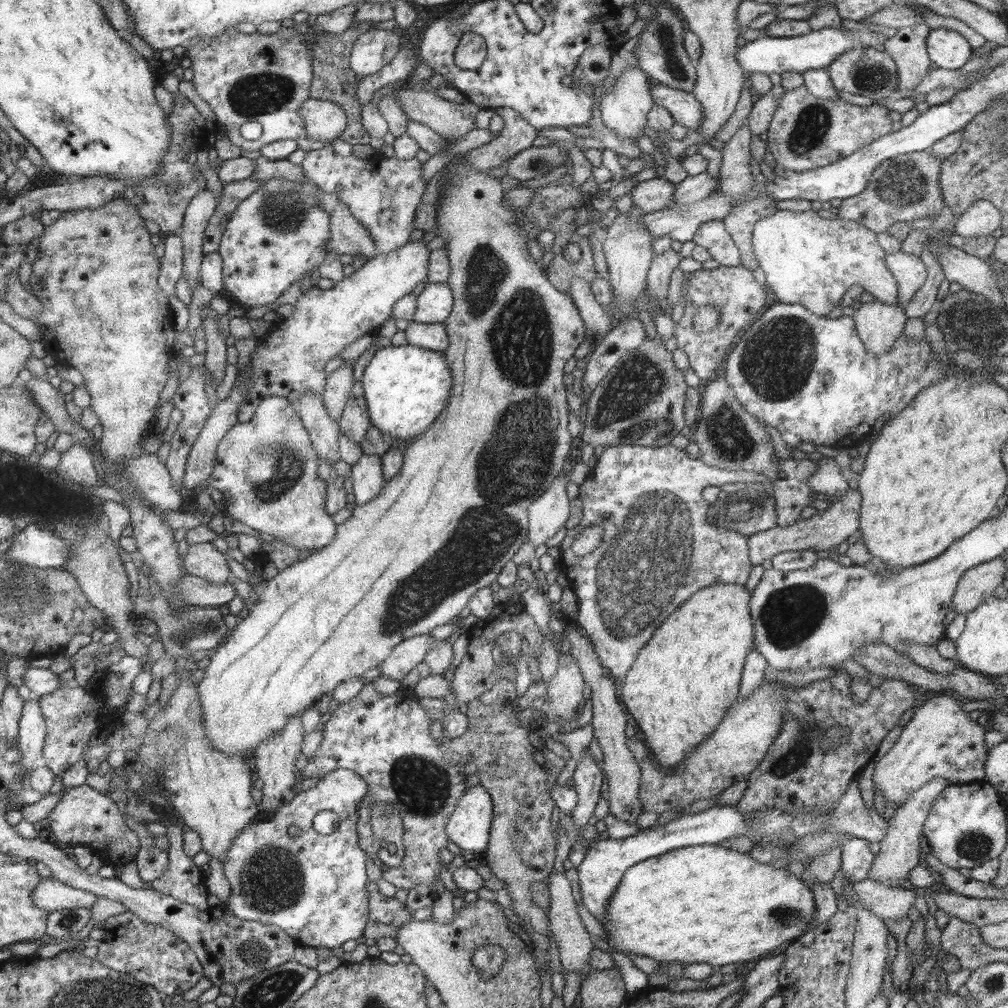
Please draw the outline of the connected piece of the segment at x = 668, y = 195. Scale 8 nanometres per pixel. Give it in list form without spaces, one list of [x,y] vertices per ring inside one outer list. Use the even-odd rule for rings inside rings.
[[[664,176],[639,182],[631,190],[633,206],[637,206],[644,213],[670,207],[675,201],[676,186]]]

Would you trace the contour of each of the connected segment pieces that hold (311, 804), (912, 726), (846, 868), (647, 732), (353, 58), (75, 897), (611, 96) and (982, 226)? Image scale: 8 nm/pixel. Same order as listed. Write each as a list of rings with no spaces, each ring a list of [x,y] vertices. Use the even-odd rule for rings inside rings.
[[[336,769],[327,773],[310,790],[301,790],[292,802],[268,815],[260,813],[232,842],[231,850],[222,861],[222,868],[229,880],[232,894],[228,897],[227,907],[240,919],[263,924],[274,924],[287,932],[301,946],[316,949],[340,948],[348,940],[363,936],[369,919],[368,877],[366,861],[368,857],[358,846],[358,804],[364,800],[368,784],[356,771]],[[323,811],[332,811],[340,817],[340,827],[332,834],[318,834],[313,829],[313,819]],[[296,825],[300,834],[290,838],[288,829]]]
[[[942,692],[942,695],[916,707],[913,717],[903,726],[902,733],[894,746],[876,763],[874,776],[872,776],[874,791],[879,792],[884,800],[900,807],[911,798],[912,794],[922,789],[924,784],[940,777],[946,779],[950,785],[965,785],[985,779],[985,760],[989,748],[984,742],[984,734],[989,727],[972,721],[969,713],[960,707],[963,701],[955,694]]]
[[[848,838],[848,841],[842,845],[840,873],[851,882],[858,882],[869,878],[868,873],[875,864],[876,856],[871,853],[870,842],[866,839]]]
[[[719,584],[708,586],[708,588],[700,589],[694,596],[686,601],[674,613],[668,616],[667,620],[655,630],[655,634],[646,646],[639,650],[638,657],[635,658],[634,664],[631,666],[627,676],[617,682],[618,696],[623,698],[624,706],[630,711],[635,723],[640,728],[639,732],[644,734],[644,740],[651,746],[651,753],[655,756],[655,761],[666,770],[673,770],[680,764],[683,764],[692,753],[702,745],[708,737],[714,734],[715,730],[722,720],[722,716],[727,714],[727,710],[731,704],[736,702],[740,694],[740,686],[742,686],[743,669],[746,667],[747,657],[754,652],[755,646],[755,627],[754,619],[751,617],[751,591],[745,586],[736,584]]]
[[[370,28],[361,34],[350,51],[349,67],[361,77],[376,74],[401,50],[402,38],[392,30]]]
[[[55,878],[39,882],[32,897],[36,905],[50,914],[68,908],[90,908],[98,900],[98,896],[91,891],[68,886]]]
[[[630,60],[628,63],[631,63],[631,68],[626,69],[618,77],[610,93],[600,96],[599,105],[604,126],[611,128],[624,140],[635,142],[637,136],[643,134],[644,126],[647,125],[648,115],[654,109],[654,96],[651,94],[651,86],[654,82],[645,71],[636,68]]]
[[[974,201],[953,224],[953,232],[964,238],[992,235],[994,230],[1001,228],[1003,213],[991,202]]]

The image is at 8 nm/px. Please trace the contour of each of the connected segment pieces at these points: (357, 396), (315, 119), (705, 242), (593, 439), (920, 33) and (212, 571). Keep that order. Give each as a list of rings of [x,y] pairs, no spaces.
[[[356,381],[351,388],[347,405],[344,407],[343,414],[338,421],[340,431],[346,433],[350,440],[364,443],[367,431],[372,428],[367,411],[367,404],[363,395],[362,382]]]
[[[310,98],[303,103],[302,116],[311,141],[327,144],[346,132],[347,113],[335,103]]]
[[[713,220],[702,224],[692,242],[705,248],[711,258],[720,265],[737,267],[741,265],[741,254],[736,243],[731,239],[723,221]]]
[[[648,337],[642,346],[626,354],[592,391],[578,440],[592,449],[602,445],[667,446],[686,426],[684,400],[688,389],[682,372],[672,362],[672,352]]]
[[[926,22],[897,29],[896,35],[884,42],[885,50],[898,66],[899,86],[895,93],[897,98],[906,97],[930,71],[932,61],[927,54],[930,29]]]
[[[210,541],[189,545],[184,558],[188,575],[214,585],[224,584],[234,576],[226,566],[224,554],[220,554]]]

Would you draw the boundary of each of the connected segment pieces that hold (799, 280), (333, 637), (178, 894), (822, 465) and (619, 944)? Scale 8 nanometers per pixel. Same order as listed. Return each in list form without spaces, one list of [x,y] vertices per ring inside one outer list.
[[[780,209],[754,225],[752,244],[756,260],[766,276],[765,284],[770,286],[779,304],[801,305],[816,315],[828,317],[835,308],[842,306],[846,291],[853,284],[859,284],[879,302],[900,307],[899,283],[884,264],[886,252],[878,244],[874,231],[859,222],[822,218],[813,210],[794,213]]]
[[[454,155],[446,163],[444,169],[446,168],[447,172],[449,172],[447,174],[447,180],[449,181],[444,182],[443,187],[441,188],[441,196],[443,197],[439,198],[437,215],[435,218],[437,226],[434,229],[436,231],[436,236],[444,238],[445,244],[443,249],[447,252],[450,265],[450,276],[446,283],[453,290],[455,298],[451,317],[443,323],[446,326],[446,333],[448,333],[449,337],[448,349],[443,354],[447,355],[453,374],[453,387],[451,388],[450,401],[447,402],[446,409],[436,417],[434,424],[428,428],[427,433],[420,434],[419,437],[416,437],[409,442],[409,445],[403,452],[403,463],[400,472],[398,472],[393,479],[386,480],[383,489],[379,492],[379,496],[363,505],[351,505],[352,516],[348,518],[345,523],[338,524],[338,530],[335,534],[334,541],[329,545],[326,545],[323,549],[310,554],[307,558],[305,557],[301,561],[299,560],[295,565],[290,565],[288,568],[281,570],[274,578],[265,581],[261,588],[261,592],[258,593],[256,604],[249,609],[248,615],[245,618],[242,618],[240,622],[237,622],[237,625],[230,631],[228,641],[223,645],[219,645],[217,647],[217,652],[211,656],[210,664],[204,668],[203,678],[198,684],[199,702],[202,702],[203,726],[206,727],[207,738],[210,738],[212,746],[215,746],[220,752],[227,754],[227,756],[235,756],[235,754],[250,754],[254,756],[254,750],[259,748],[262,741],[266,741],[268,737],[272,737],[276,732],[280,732],[283,729],[283,726],[286,726],[287,722],[291,720],[292,717],[295,717],[299,713],[302,713],[303,710],[315,705],[324,694],[332,695],[334,689],[337,686],[340,686],[340,684],[344,684],[346,681],[352,680],[353,678],[361,677],[366,670],[382,664],[388,658],[388,655],[395,649],[395,646],[399,645],[402,641],[406,641],[407,638],[418,635],[428,635],[429,632],[434,630],[437,626],[450,623],[452,618],[456,618],[456,616],[466,608],[468,600],[471,600],[474,594],[478,592],[478,588],[484,589],[490,587],[490,584],[496,580],[496,576],[499,576],[500,568],[502,568],[506,562],[512,560],[512,556],[514,556],[520,546],[527,541],[527,534],[530,526],[530,506],[534,504],[537,498],[541,498],[550,486],[554,484],[555,478],[559,476],[560,470],[564,468],[564,462],[566,462],[566,458],[568,458],[568,454],[570,454],[572,436],[570,436],[570,432],[568,432],[568,428],[566,428],[566,426],[568,426],[568,404],[566,404],[566,384],[562,384],[562,376],[564,376],[564,366],[566,366],[566,362],[574,356],[574,350],[576,350],[578,344],[586,338],[586,334],[584,334],[584,332],[586,332],[586,326],[584,326],[584,322],[582,322],[582,318],[580,318],[580,314],[578,314],[578,310],[576,309],[576,306],[574,306],[572,298],[569,294],[564,294],[564,291],[560,292],[560,289],[551,282],[551,279],[547,277],[547,273],[541,263],[531,254],[530,246],[526,246],[531,239],[526,236],[526,233],[522,232],[522,226],[520,226],[518,220],[516,220],[517,212],[514,212],[509,205],[506,206],[506,202],[504,202],[504,190],[502,190],[502,182],[500,179],[488,174],[487,171],[481,171],[474,168],[470,163],[467,163],[466,155]]]
[[[181,821],[166,827],[166,836],[171,840],[171,849],[168,850],[168,868],[164,870],[164,874],[160,878],[156,878],[151,882],[151,888],[160,891],[162,894],[172,895],[172,898],[180,899],[180,902],[186,902],[190,906],[195,906],[197,910],[206,911],[209,907],[206,897],[209,895],[205,885],[204,874],[201,868],[194,864],[193,860],[184,853],[183,834],[185,826]]]
[[[828,456],[819,460],[818,470],[807,481],[816,493],[822,492],[834,498],[846,494],[852,485],[851,481],[844,477],[842,466]]]
[[[717,845],[690,846],[687,848],[672,850],[660,857],[640,862],[639,865],[632,866],[628,869],[622,884],[615,890],[614,896],[610,900],[608,908],[607,921],[602,924],[604,930],[610,935],[607,944],[616,952],[624,954],[641,954],[648,956],[660,962],[682,962],[683,964],[712,964],[712,966],[724,966],[724,964],[747,963],[754,958],[760,958],[774,952],[776,948],[780,948],[784,942],[794,943],[798,937],[807,934],[808,928],[814,924],[816,914],[819,913],[818,905],[815,902],[815,893],[812,887],[808,886],[802,878],[793,875],[786,866],[779,866],[777,863],[758,863],[756,859],[752,859],[752,855],[748,852],[732,851],[732,848]]]

